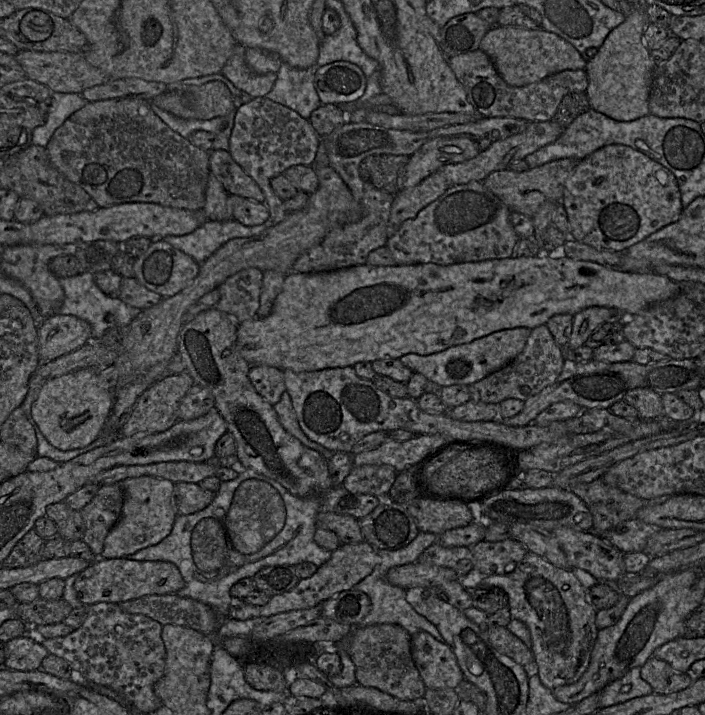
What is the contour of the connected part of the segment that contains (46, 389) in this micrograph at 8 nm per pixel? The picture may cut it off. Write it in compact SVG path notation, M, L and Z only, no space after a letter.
M82 368L68 374L50 378L43 384L31 407L31 415L46 440L61 451L83 448L91 444L104 432L105 423L112 412L115 401L114 390L104 389L99 384L98 370Z

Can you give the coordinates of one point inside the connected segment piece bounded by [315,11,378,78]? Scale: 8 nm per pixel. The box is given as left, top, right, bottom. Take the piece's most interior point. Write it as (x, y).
(342, 45)

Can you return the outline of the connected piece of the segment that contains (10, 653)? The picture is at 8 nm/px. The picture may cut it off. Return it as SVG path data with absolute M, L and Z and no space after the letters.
M28 632L6 642L4 667L19 671L38 670L48 654L41 639L34 632Z

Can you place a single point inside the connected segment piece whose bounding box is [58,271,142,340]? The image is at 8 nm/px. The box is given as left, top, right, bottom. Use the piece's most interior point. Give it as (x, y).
(83, 299)

